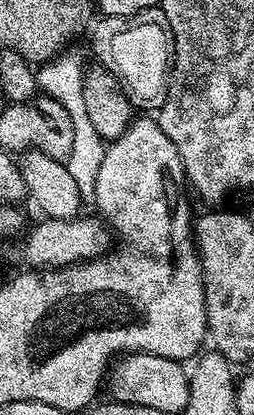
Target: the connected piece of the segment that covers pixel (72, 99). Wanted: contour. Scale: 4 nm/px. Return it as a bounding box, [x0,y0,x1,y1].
[36,50,107,205]

